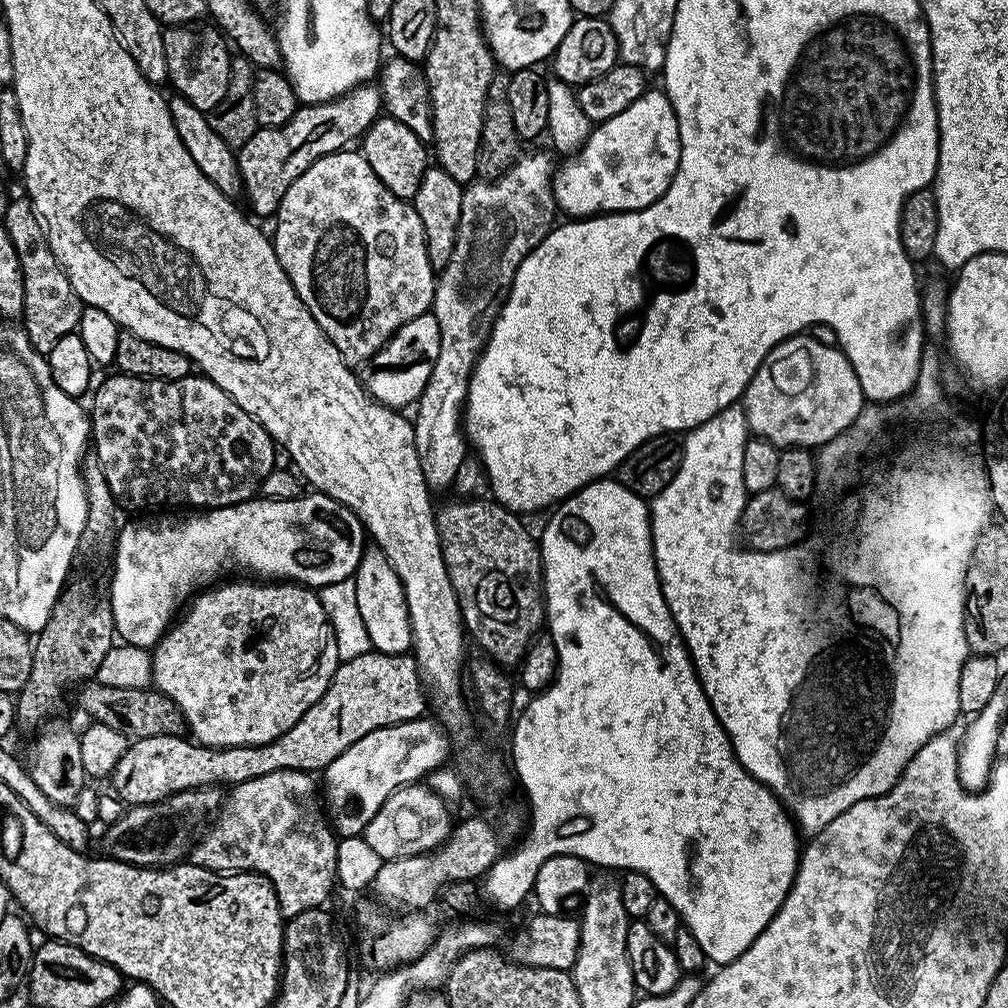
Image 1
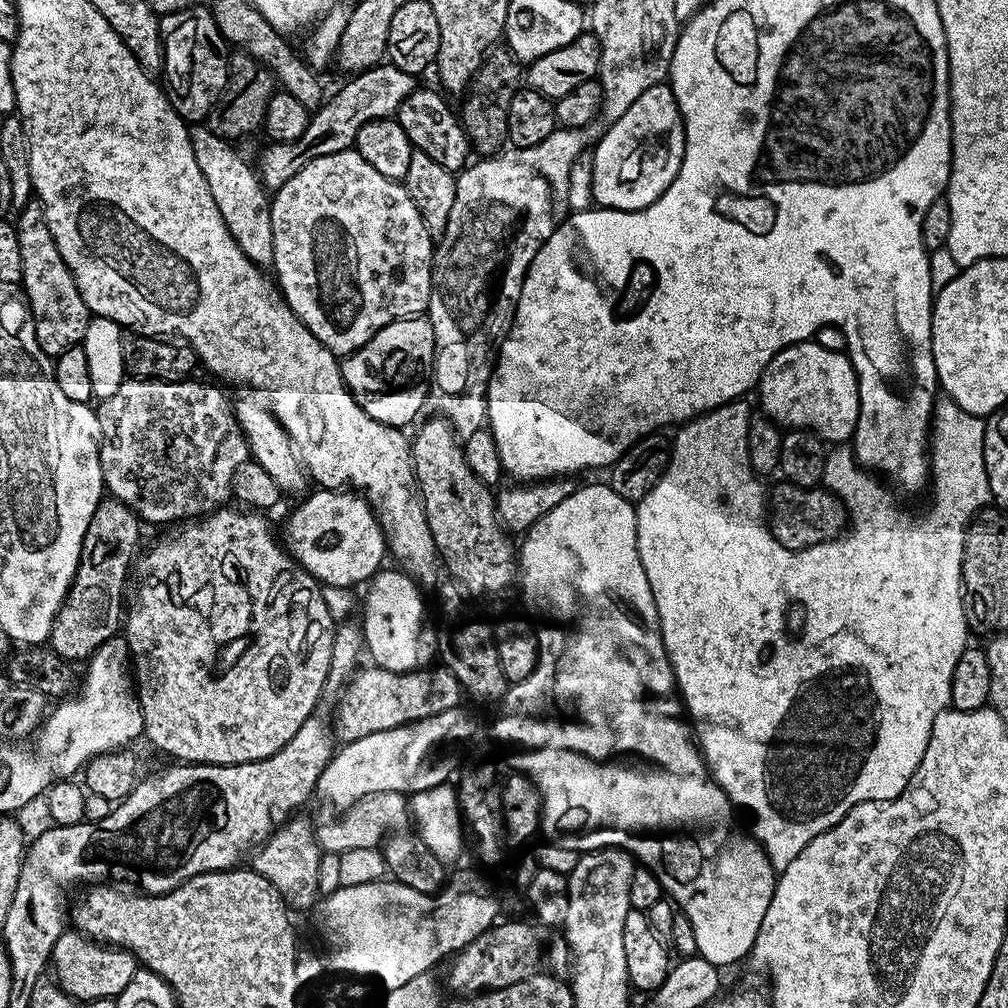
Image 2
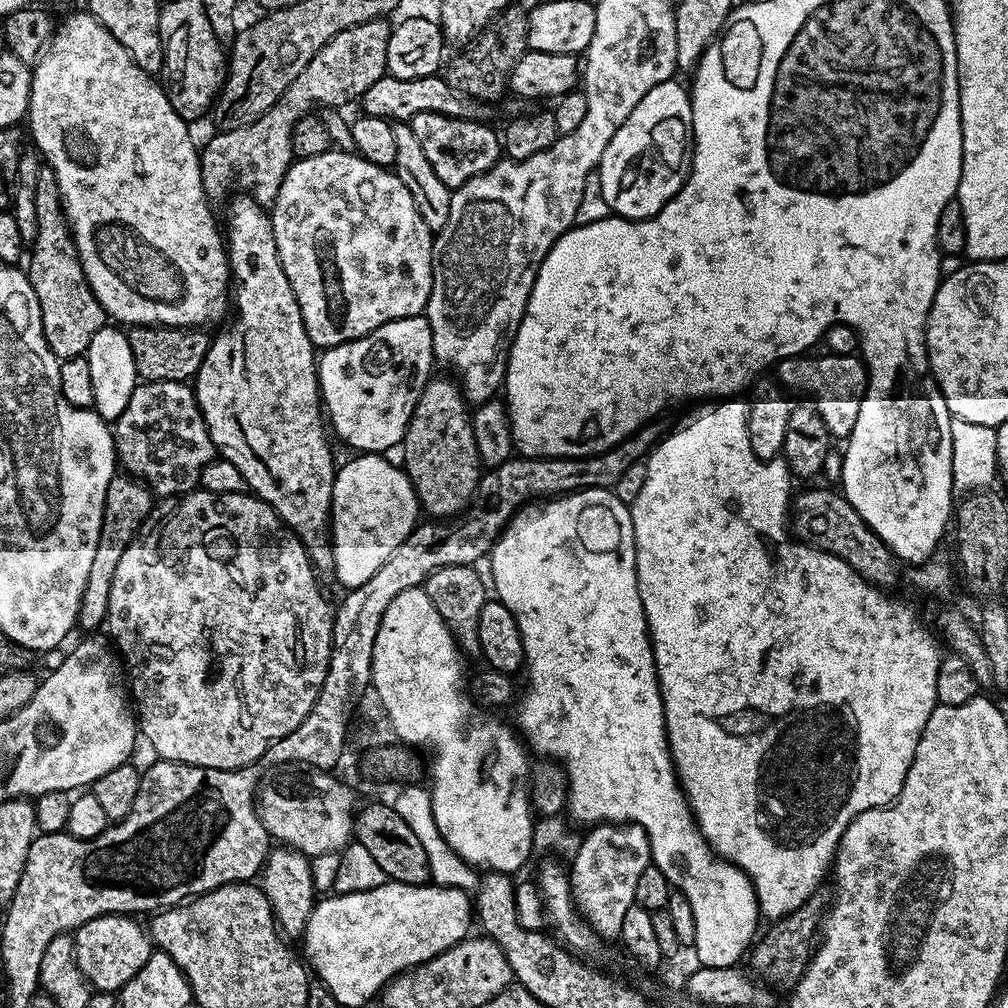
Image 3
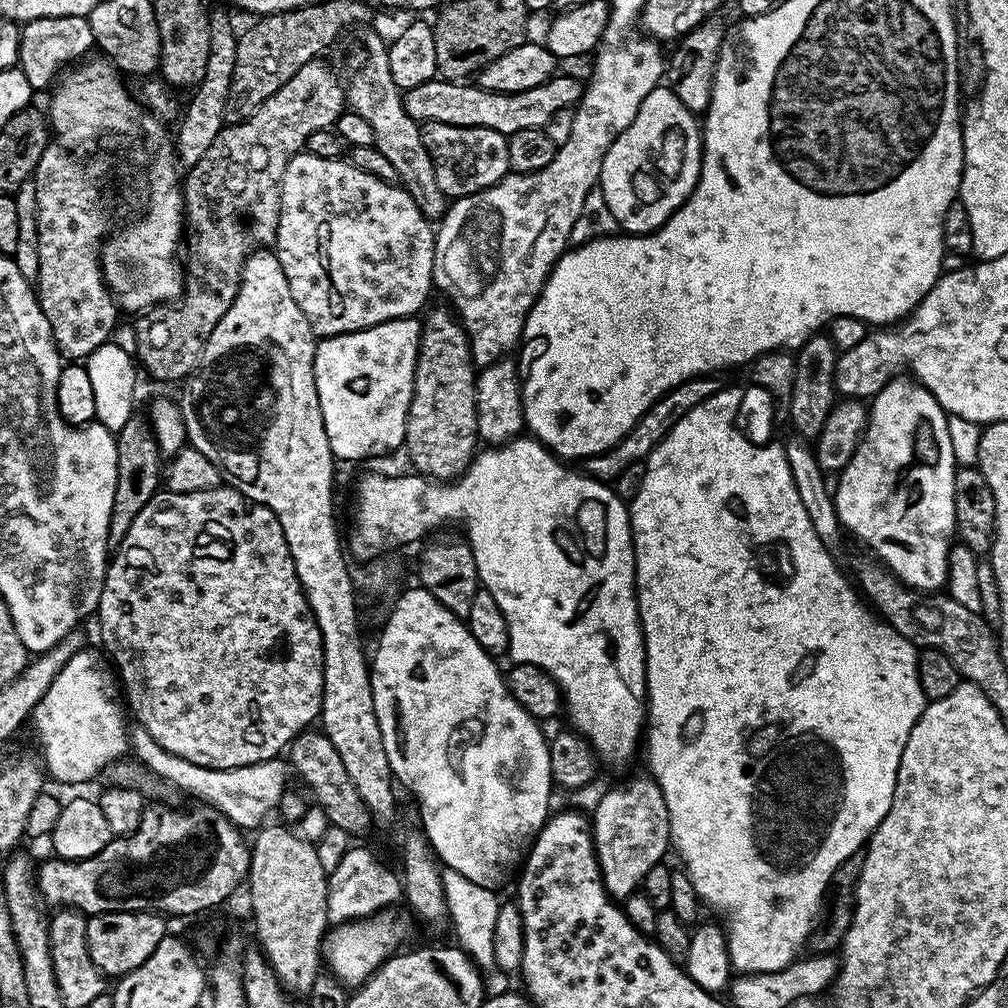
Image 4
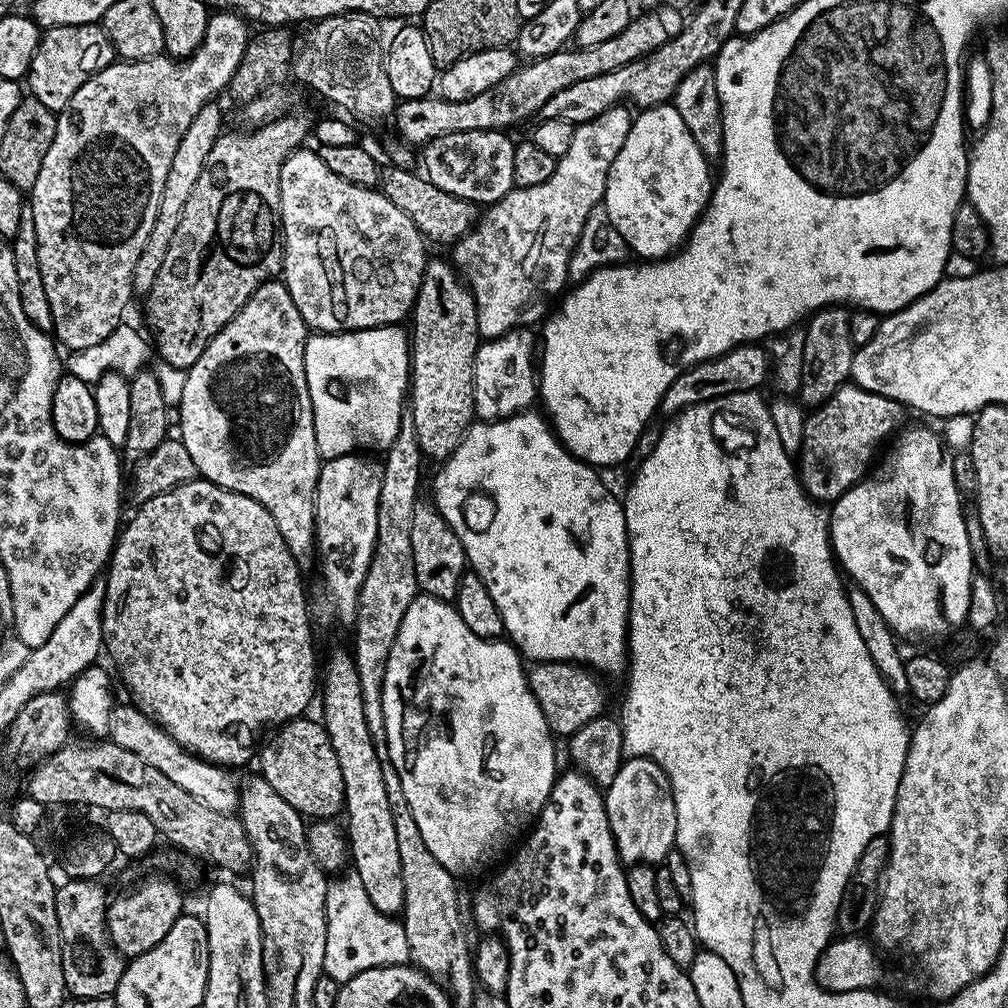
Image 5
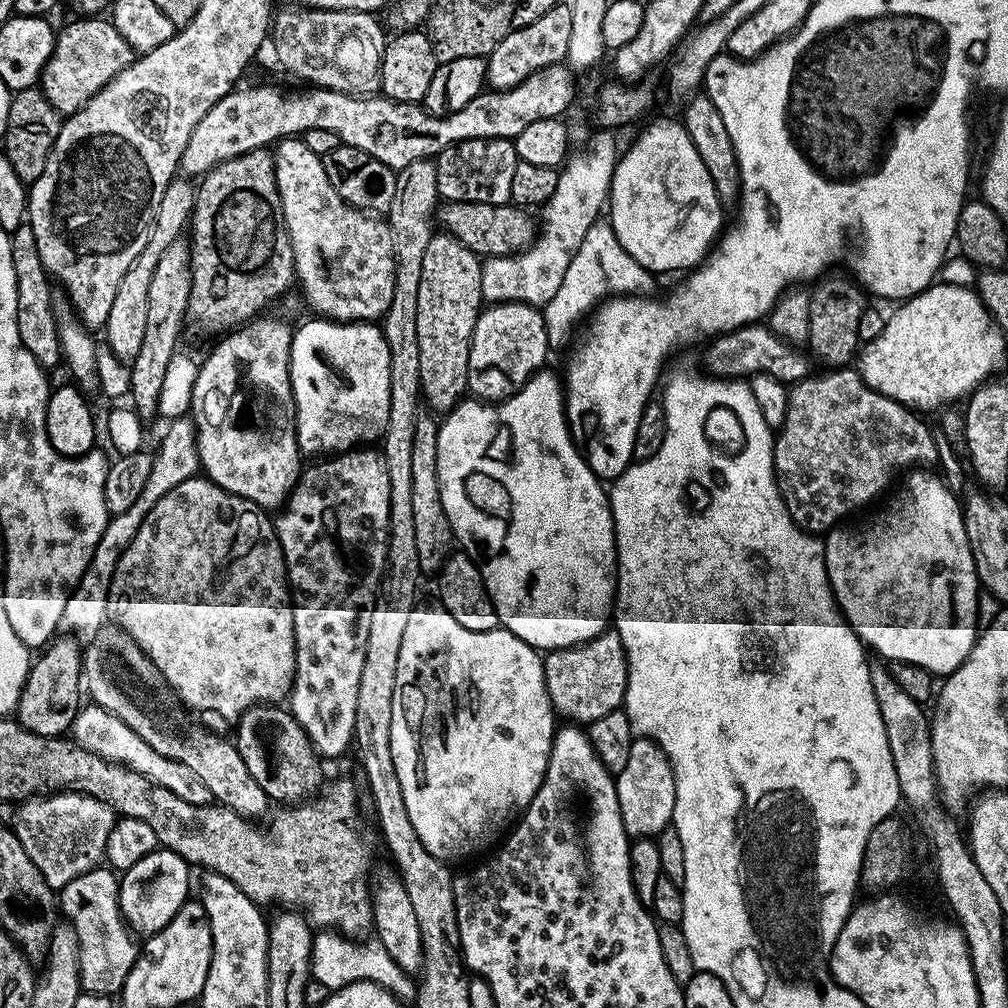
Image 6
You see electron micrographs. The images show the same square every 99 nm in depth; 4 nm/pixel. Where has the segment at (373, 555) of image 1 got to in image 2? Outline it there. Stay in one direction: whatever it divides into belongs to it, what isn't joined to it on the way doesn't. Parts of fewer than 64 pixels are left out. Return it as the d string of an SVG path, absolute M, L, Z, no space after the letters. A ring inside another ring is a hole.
M387 568L377 572L366 584L368 593L364 596L362 619L364 646L367 655L372 655L371 663L375 667L391 672L414 672L433 663L434 636L424 625L424 600L416 581L403 570Z

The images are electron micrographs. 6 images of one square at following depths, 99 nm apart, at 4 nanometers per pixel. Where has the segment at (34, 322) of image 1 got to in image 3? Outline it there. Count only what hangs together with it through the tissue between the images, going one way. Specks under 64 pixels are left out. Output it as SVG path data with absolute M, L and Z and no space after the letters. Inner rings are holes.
M47 166L41 167L38 174L38 187L34 189L34 218L36 219L36 236L30 242L30 255L27 257L26 275L34 290L34 298L38 298L38 306L42 314L42 330L50 350L57 360L69 360L75 356L83 356L90 346L90 340L98 330L106 324L106 313L98 298L90 290L86 282L86 274L80 265L76 253L76 244L72 240L72 232L64 218L64 209L60 207L60 195L54 174Z

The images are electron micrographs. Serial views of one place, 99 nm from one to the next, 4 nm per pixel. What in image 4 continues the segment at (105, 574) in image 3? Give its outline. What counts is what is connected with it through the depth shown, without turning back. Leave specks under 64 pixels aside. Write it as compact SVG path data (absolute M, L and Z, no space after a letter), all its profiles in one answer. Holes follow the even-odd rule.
M133 414L126 426L115 433L116 452L118 454L118 478L114 486L114 510L110 518L108 543L119 546L122 538L126 538L126 530L130 530L130 522L138 518L142 506L150 502L162 484L162 453L156 445L156 436L152 433L147 415Z

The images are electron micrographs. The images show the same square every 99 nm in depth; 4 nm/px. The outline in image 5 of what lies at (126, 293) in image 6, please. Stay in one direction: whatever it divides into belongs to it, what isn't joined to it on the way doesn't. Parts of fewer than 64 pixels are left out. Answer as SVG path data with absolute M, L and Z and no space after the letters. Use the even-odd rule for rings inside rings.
M219 103L204 104L198 114L194 114L194 122L186 129L186 134L178 142L178 150L174 150L174 158L170 162L170 174L166 174L166 186L162 186L162 202L158 202L158 218L154 218L154 230L150 230L150 238L146 238L146 246L142 246L142 254L138 254L138 262L134 262L132 275L132 291L137 297L147 297L148 291L158 278L158 270L162 270L162 258L166 258L166 250L170 250L170 238L174 238L174 230L178 230L178 222L182 218L182 206L186 206L186 198L190 198L190 190L194 190L194 182L198 182L198 174L206 166L206 157L216 145L216 139L222 134L220 128L224 124L224 112Z

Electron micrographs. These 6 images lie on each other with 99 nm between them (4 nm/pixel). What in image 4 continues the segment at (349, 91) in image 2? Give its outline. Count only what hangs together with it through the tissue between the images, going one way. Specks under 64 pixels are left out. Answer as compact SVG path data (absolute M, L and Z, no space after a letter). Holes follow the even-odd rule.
M557 74L542 86L534 86L521 92L491 92L472 82L457 82L433 78L414 86L403 93L404 109L410 118L421 125L426 123L448 123L458 127L488 127L504 136L514 135L518 130L547 129L550 118L558 110L575 109L584 95L585 85L572 76Z

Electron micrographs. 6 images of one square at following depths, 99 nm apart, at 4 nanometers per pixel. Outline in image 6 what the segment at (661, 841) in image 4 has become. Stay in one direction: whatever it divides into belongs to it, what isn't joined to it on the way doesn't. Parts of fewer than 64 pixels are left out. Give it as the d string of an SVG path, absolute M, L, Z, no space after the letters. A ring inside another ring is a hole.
M633 739L630 746L630 762L626 762L621 772L615 773L614 779L622 822L629 837L659 837L660 833L672 823L676 801L674 774L663 749L653 740Z

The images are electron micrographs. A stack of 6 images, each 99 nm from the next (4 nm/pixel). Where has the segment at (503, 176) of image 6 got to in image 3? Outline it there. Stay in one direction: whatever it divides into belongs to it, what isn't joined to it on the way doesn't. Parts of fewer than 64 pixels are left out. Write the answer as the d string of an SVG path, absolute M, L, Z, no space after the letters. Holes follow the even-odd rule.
M437 112L416 114L408 123L438 178L453 190L460 188L469 178L492 168L501 159L501 137L497 131L495 133L486 127L485 123L454 119L452 116Z

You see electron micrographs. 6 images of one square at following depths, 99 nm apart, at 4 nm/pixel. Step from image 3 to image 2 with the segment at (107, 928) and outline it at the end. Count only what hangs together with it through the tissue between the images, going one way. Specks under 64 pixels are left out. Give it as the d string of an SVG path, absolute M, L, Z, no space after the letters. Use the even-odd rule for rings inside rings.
M75 930L64 931L58 942L54 942L50 964L53 969L56 967L54 975L60 988L81 1002L98 998L111 1000L120 996L138 971L138 961L131 952L101 944L99 940L92 940Z

